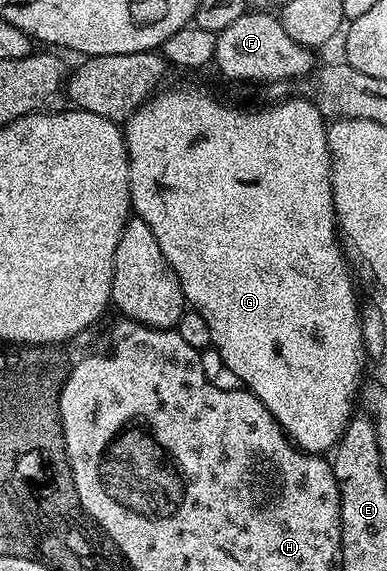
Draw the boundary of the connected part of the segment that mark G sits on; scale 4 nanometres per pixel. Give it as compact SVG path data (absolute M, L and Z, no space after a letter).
M181 86L178 90L165 90L153 95L148 102L144 102L132 116L127 119L123 126L125 136L125 147L129 153L129 200L131 210L136 217L142 218L151 232L155 232L155 240L159 240L159 248L163 248L163 256L167 260L167 264L171 264L171 268L177 274L177 279L181 285L181 291L185 297L186 303L192 309L199 312L199 316L203 316L203 320L207 320L207 328L211 328L211 340L213 341L212 349L217 350L217 354L221 357L220 365L224 369L235 372L235 376L239 376L242 387L248 390L250 394L254 394L263 405L269 409L271 416L279 423L281 429L289 437L290 442L301 450L305 450L308 454L324 455L326 452L332 451L337 442L341 439L345 427L349 425L353 410L353 397L357 394L357 385L361 382L361 373L365 370L365 360L367 361L367 353L365 350L363 328L361 327L361 319L363 315L362 308L357 307L357 294L353 291L353 274L349 271L349 262L345 259L345 254L341 251L343 247L342 239L339 237L339 227L337 224L337 213L333 207L333 188L331 186L331 172L329 167L329 145L327 144L327 119L317 111L315 104L302 96L294 96L286 102L281 102L278 106L269 106L266 110L236 110L233 106L228 106L225 102L220 102L217 98L212 98L205 90L196 90L193 86Z

